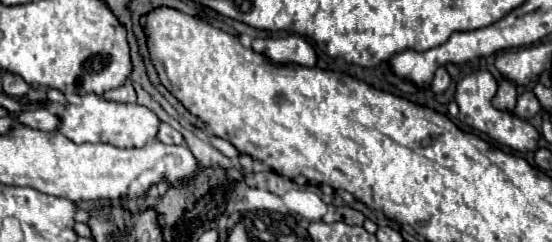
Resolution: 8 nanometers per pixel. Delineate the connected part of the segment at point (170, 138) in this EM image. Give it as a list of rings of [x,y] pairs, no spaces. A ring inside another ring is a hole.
[[[162,123],[160,133],[158,133],[158,139],[160,139],[162,143],[174,143],[174,145],[182,145],[182,143],[184,143],[182,133],[178,133],[176,129],[172,129],[168,123]]]

